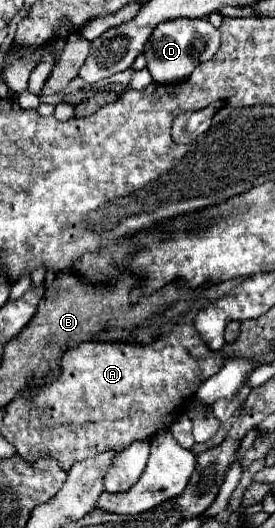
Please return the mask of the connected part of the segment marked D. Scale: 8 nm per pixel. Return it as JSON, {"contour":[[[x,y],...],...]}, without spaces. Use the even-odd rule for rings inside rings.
{"contour":[[[204,18],[166,20],[154,28],[152,36],[144,46],[146,68],[150,70],[152,80],[158,84],[184,82],[184,78],[188,78],[198,64],[208,62],[218,52],[218,48],[220,48],[220,32],[208,20]]]}

